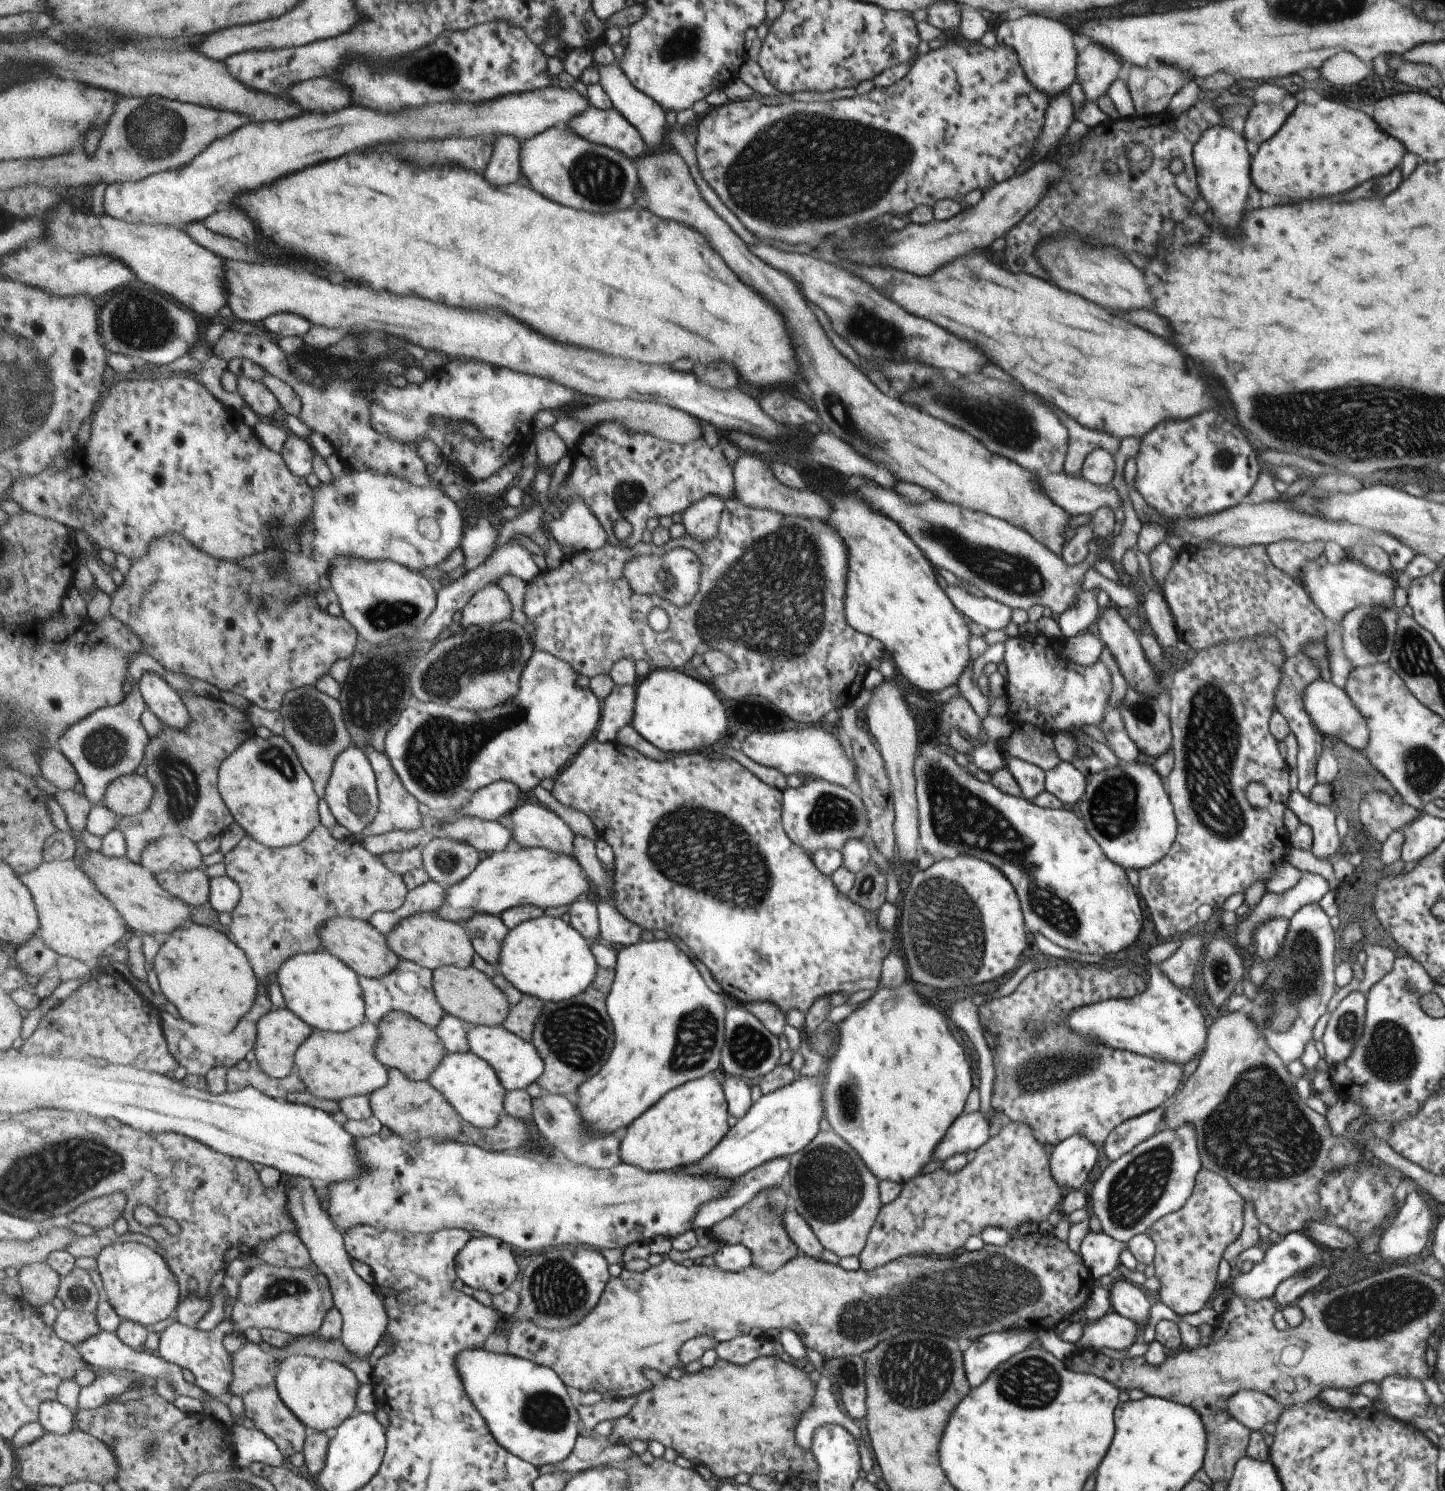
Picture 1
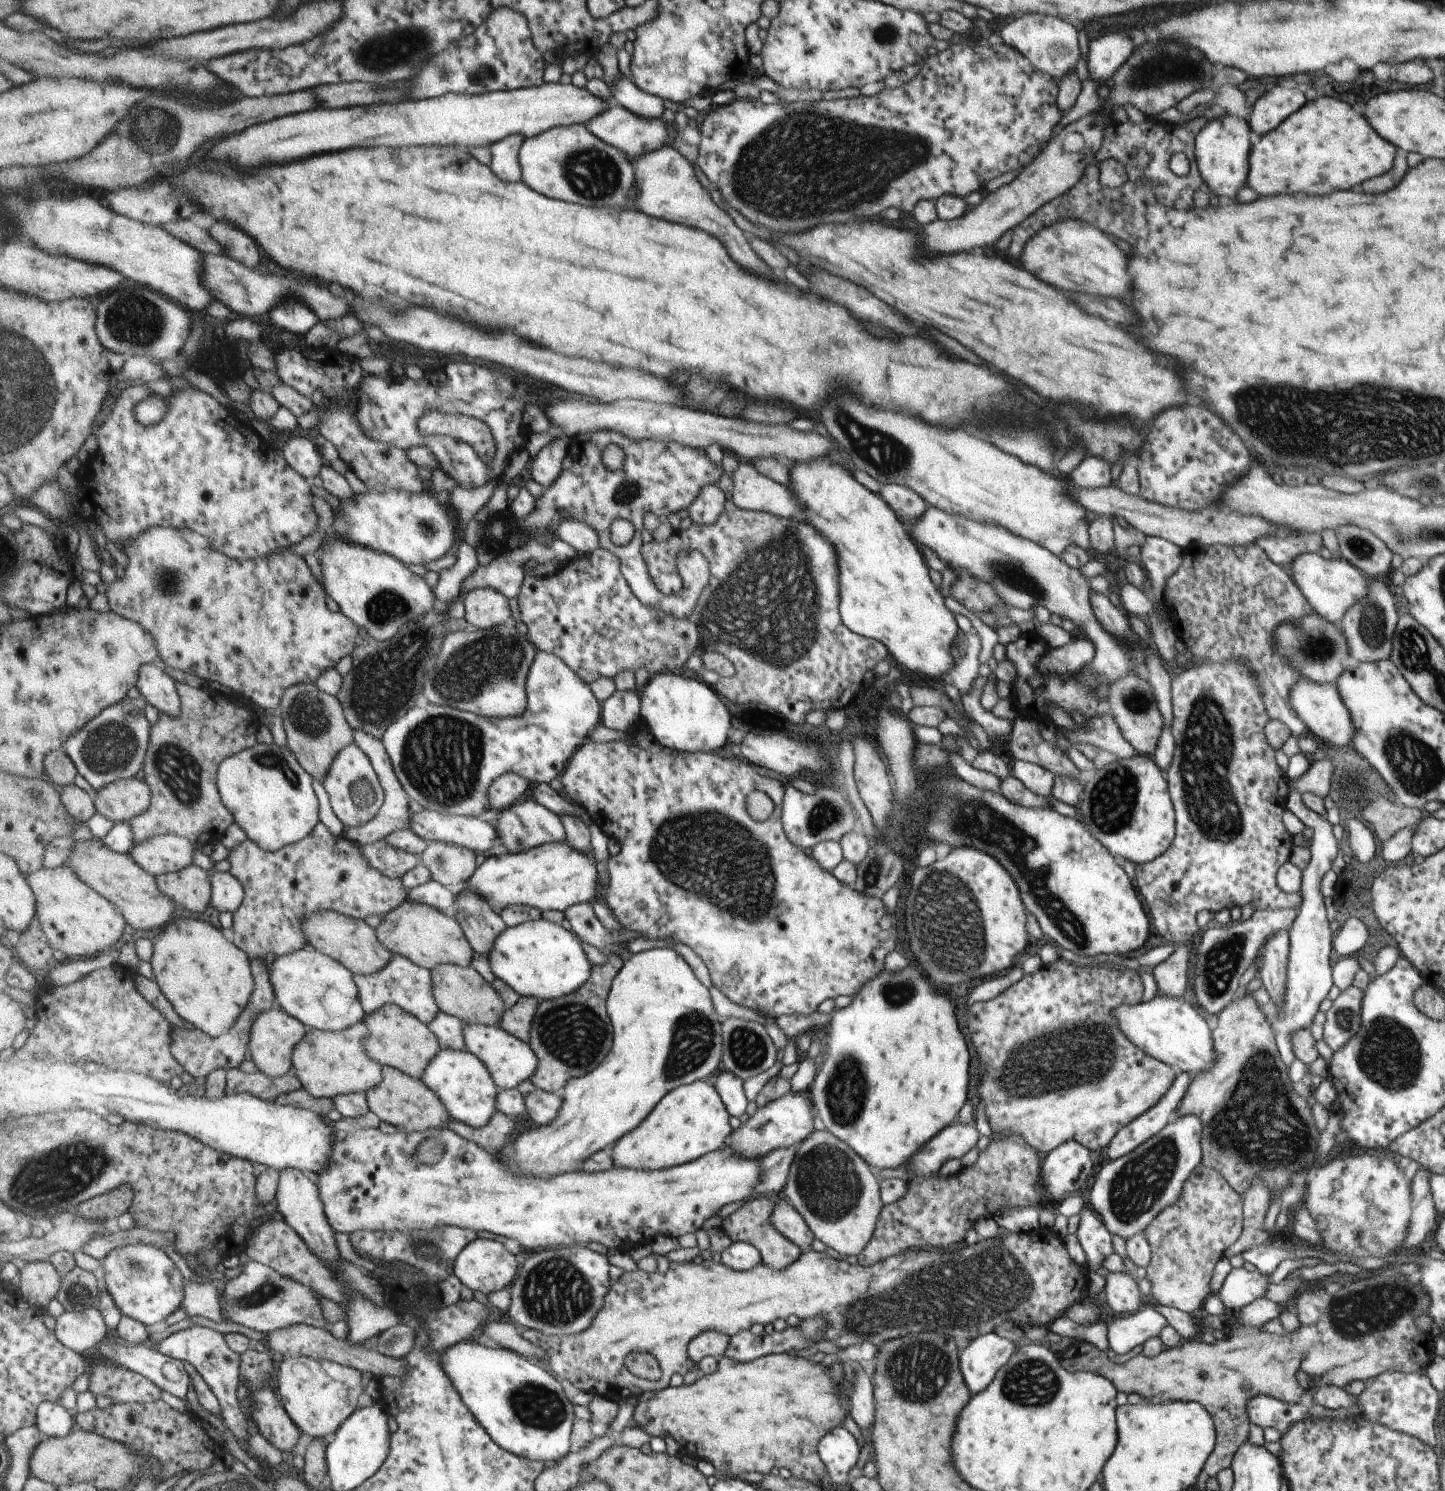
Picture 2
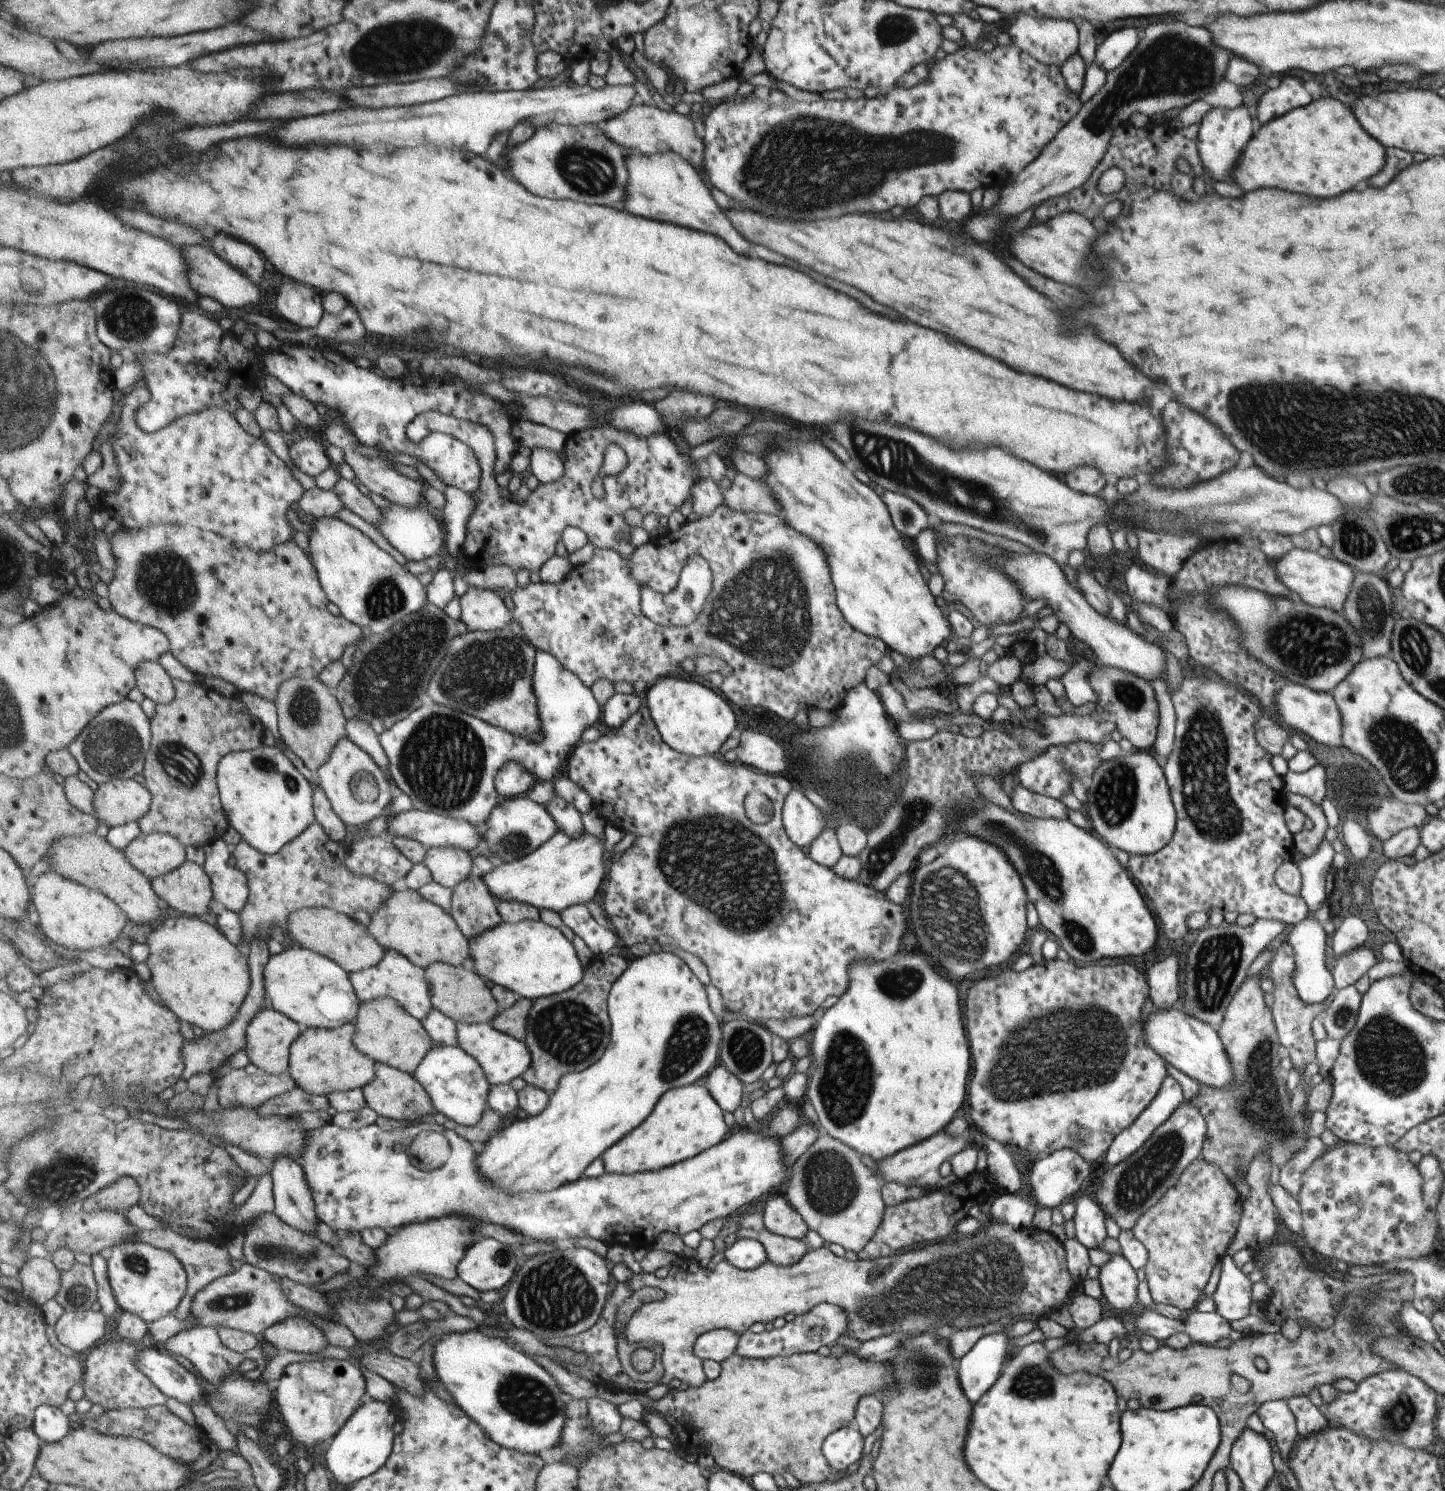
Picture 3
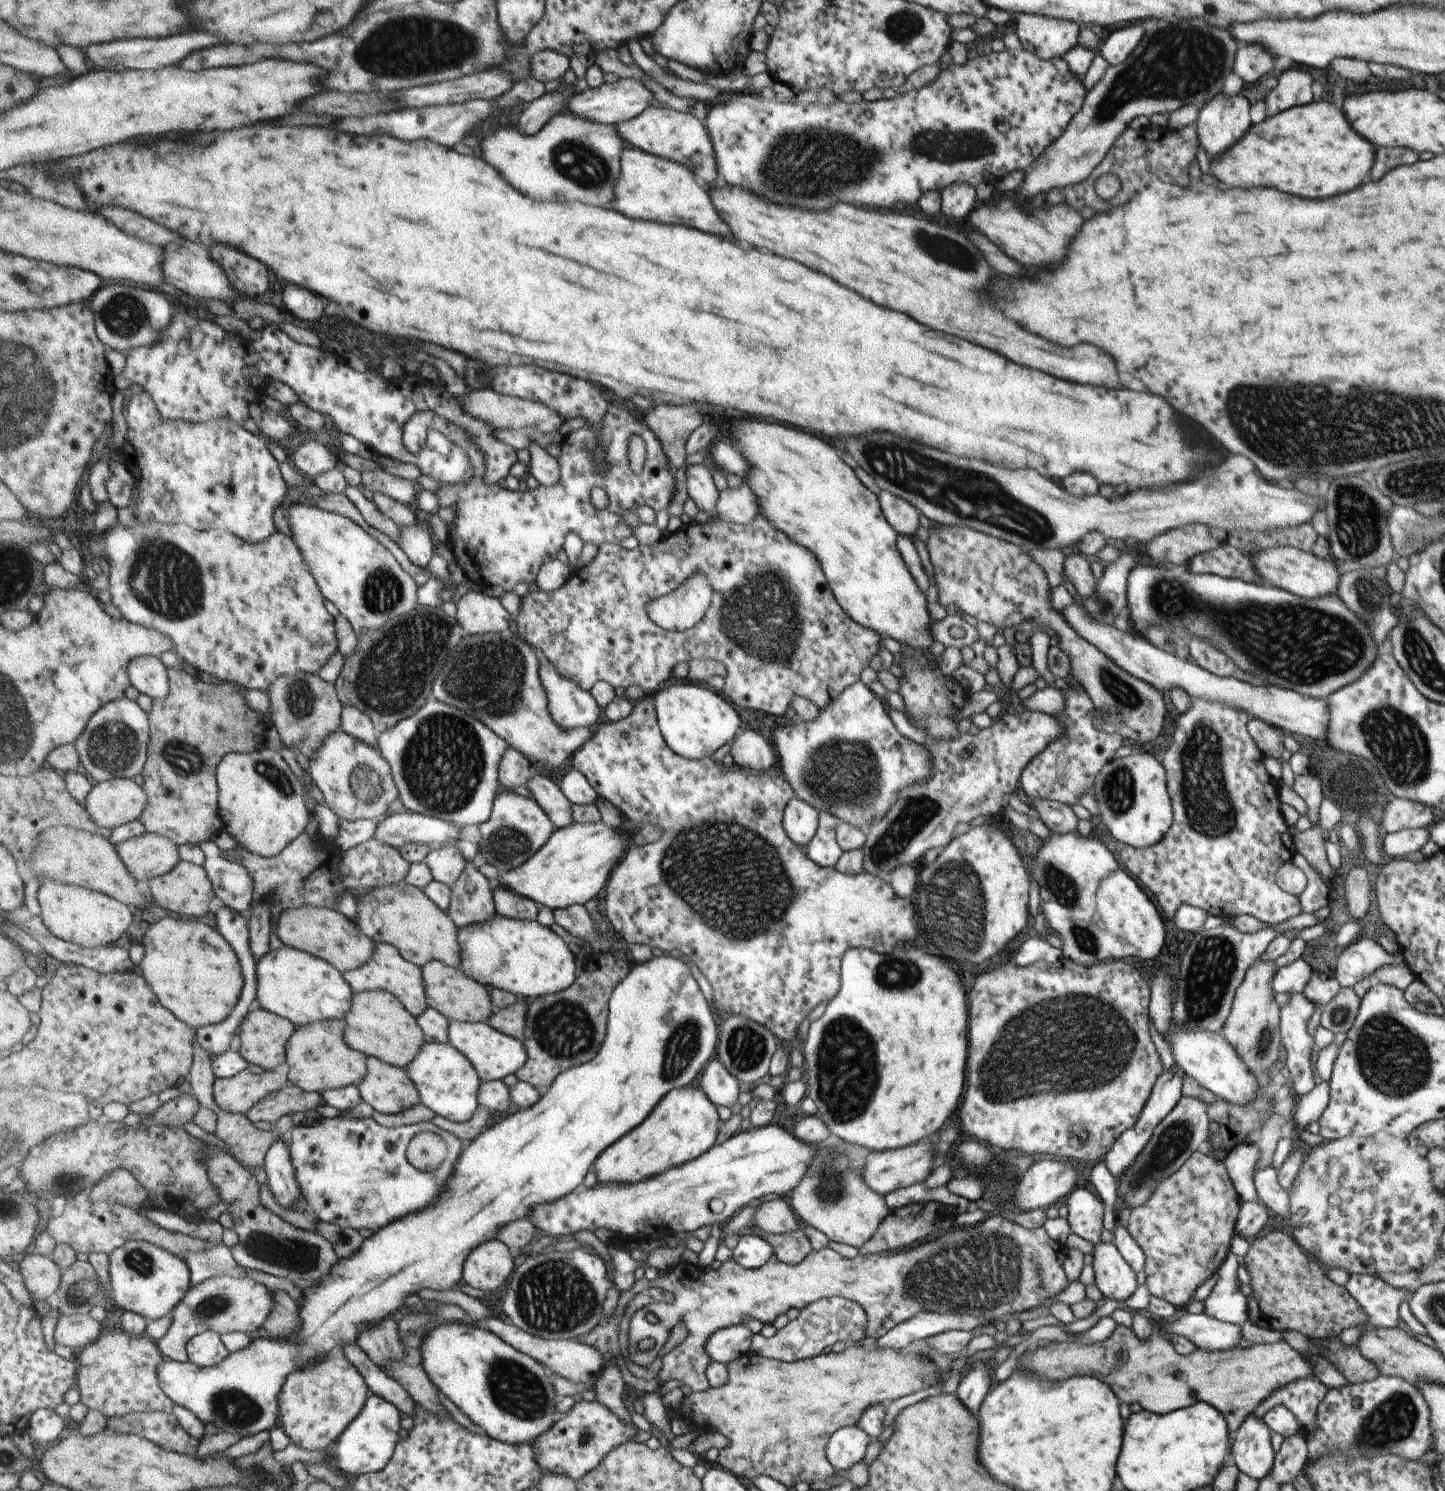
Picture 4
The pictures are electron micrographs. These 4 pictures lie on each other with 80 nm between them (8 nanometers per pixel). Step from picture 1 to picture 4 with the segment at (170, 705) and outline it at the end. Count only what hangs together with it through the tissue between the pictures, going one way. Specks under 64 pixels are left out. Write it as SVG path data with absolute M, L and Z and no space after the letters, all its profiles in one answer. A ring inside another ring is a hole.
M143 655L129 663L130 684L153 700L164 699L170 693L168 668L159 657Z

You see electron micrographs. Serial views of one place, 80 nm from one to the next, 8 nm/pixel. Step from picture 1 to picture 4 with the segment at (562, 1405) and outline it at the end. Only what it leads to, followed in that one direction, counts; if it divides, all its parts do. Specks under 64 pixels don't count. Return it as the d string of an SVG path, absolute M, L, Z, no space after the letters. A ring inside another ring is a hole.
M459 1321L434 1323L423 1339L420 1354L421 1365L438 1390L490 1437L511 1444L529 1443L532 1440L531 1444L534 1444L535 1439L541 1438L557 1423L553 1420L553 1414L557 1413L559 1397L555 1395L553 1384L547 1382L547 1366L516 1349L491 1329Z

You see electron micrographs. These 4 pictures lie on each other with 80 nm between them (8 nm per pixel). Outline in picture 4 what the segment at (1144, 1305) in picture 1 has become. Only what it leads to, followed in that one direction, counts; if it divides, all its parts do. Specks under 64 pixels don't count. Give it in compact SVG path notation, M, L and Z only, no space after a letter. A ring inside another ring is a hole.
M1097 1241L1093 1245L1090 1265L1094 1272L1095 1288L1111 1300L1125 1300L1135 1290L1135 1273L1121 1258L1112 1242Z

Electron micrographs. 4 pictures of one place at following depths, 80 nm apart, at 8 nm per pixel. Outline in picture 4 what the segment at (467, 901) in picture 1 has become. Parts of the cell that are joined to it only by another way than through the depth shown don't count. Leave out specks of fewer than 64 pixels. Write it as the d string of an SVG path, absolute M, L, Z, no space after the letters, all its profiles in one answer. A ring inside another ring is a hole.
M605 822L571 823L554 832L549 842L540 848L525 864L509 871L494 884L507 885L510 889L534 900L540 906L562 909L574 904L583 905L599 896L608 883L612 872L626 859L631 848L635 848L632 835L636 833L631 825L624 822L619 827L608 826Z

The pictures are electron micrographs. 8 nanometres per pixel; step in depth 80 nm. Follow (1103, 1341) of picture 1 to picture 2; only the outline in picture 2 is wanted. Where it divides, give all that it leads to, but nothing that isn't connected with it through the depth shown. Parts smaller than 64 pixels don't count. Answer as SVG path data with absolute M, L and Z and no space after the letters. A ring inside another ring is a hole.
M1146 1304L1136 1314L1116 1318L1108 1324L1106 1342L1114 1354L1127 1356L1137 1344L1159 1336L1168 1322L1151 1305Z

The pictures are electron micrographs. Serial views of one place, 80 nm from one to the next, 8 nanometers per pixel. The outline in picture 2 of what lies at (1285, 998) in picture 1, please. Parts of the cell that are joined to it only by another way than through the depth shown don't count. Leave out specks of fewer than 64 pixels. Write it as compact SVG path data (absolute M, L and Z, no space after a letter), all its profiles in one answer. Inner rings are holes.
M1298 792L1287 794L1286 806L1295 813L1304 824L1313 830L1310 838L1310 859L1302 868L1299 897L1301 904L1288 930L1288 961L1286 962L1286 1000L1281 1009L1271 1010L1271 1004L1263 1007L1267 1022L1274 1032L1276 1049L1282 1063L1288 1068L1294 1060L1290 1045L1290 1036L1293 1031L1309 1027L1313 1016L1318 1011L1319 1003L1327 996L1332 984L1331 966L1329 966L1329 952L1331 952L1331 930L1325 917L1323 896L1320 893L1320 880L1327 872L1331 872L1332 860L1338 848L1337 839L1331 833L1331 825L1326 819L1319 818L1311 809L1308 809L1301 800Z

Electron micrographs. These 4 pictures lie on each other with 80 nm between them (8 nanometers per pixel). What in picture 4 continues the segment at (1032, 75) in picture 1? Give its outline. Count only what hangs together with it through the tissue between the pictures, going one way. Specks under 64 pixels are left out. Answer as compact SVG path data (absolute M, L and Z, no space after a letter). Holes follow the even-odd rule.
M1017 14L1015 36L1023 49L1033 51L1043 60L1063 56L1077 42L1077 24L1045 16Z

